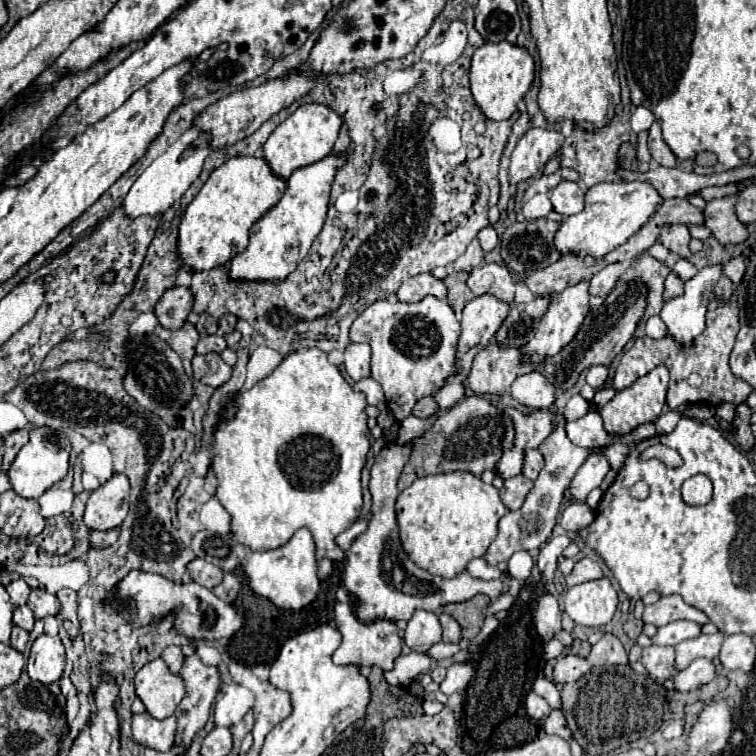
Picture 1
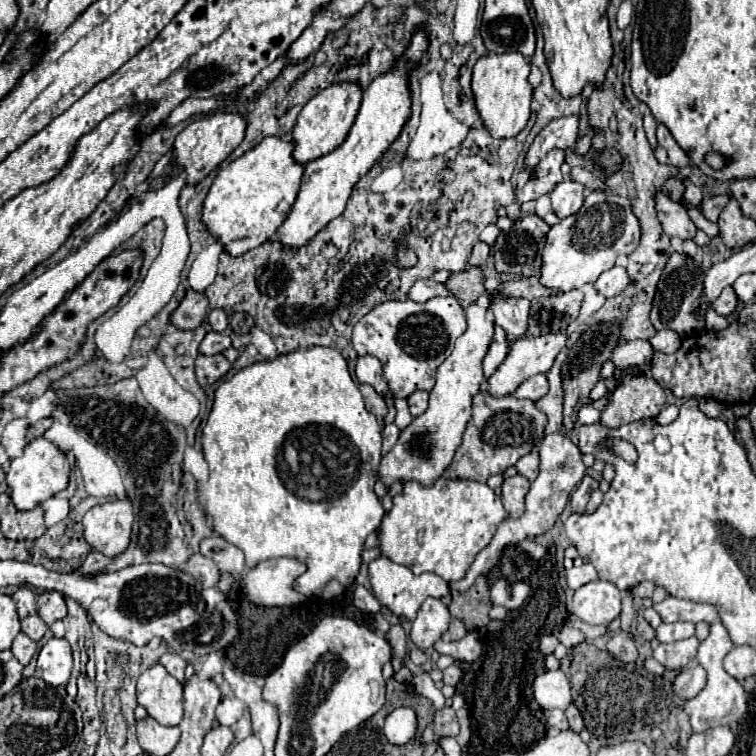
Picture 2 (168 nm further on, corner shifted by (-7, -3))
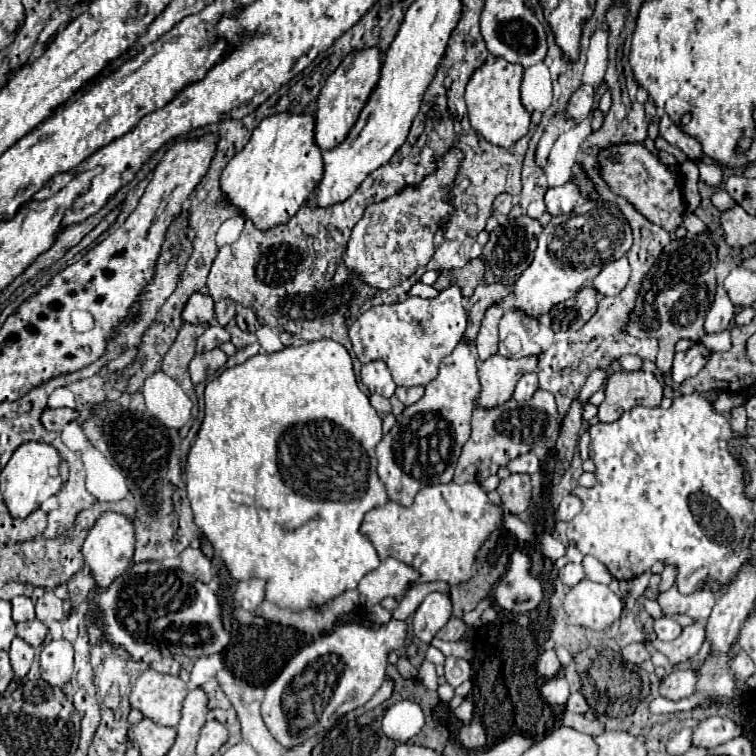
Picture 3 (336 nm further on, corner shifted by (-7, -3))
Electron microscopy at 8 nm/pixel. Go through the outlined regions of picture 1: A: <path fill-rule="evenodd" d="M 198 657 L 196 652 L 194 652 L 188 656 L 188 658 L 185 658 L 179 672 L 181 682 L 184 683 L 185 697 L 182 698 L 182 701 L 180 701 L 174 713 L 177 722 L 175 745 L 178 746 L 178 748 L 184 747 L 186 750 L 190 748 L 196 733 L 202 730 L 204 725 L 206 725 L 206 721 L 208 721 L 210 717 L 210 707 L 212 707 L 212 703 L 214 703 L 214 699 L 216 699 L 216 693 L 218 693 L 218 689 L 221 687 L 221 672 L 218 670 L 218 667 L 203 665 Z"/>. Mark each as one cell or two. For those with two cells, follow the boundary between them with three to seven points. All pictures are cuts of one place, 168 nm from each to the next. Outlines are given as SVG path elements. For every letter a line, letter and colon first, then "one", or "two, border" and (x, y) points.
A: one

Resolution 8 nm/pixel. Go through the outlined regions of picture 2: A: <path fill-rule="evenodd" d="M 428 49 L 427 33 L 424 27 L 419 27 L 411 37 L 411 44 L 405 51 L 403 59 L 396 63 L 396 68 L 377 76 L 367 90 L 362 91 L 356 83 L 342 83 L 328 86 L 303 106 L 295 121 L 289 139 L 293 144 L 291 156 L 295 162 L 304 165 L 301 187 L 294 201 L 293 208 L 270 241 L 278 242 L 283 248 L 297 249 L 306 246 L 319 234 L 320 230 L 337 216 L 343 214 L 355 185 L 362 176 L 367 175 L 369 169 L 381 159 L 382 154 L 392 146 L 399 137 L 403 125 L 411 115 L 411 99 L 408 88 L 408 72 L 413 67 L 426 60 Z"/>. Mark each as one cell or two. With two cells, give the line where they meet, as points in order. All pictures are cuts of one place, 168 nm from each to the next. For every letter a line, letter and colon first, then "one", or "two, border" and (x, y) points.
A: two, border (362, 91), (360, 106), (344, 140), (331, 151), (303, 164)

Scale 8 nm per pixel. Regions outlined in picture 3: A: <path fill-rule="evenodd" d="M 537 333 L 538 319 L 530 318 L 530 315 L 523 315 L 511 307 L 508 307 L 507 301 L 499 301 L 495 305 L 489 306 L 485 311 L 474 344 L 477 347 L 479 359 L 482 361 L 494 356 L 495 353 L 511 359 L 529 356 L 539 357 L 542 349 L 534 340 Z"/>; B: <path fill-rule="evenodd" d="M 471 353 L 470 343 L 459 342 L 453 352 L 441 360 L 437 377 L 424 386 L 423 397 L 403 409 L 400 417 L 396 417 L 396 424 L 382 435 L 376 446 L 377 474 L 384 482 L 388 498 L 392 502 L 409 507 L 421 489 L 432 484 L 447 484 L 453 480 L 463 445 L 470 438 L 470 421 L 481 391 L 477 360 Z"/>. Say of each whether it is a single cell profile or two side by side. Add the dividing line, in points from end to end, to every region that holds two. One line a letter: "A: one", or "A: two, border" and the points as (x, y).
A: two, border (508, 307), (502, 313), (497, 324), (498, 352)
B: one

